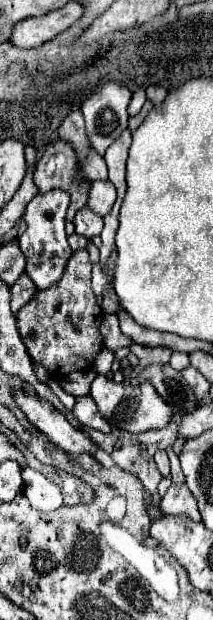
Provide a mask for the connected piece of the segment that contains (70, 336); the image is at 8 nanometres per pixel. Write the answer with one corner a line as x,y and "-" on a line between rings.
85,249
73,251
63,279
49,289
37,291
33,301
17,313
23,345
27,347
31,359
43,365
49,375
61,377
75,371
89,371
97,353
103,349
103,337
99,333
103,309
91,289
91,269
93,263
89,261
89,253

